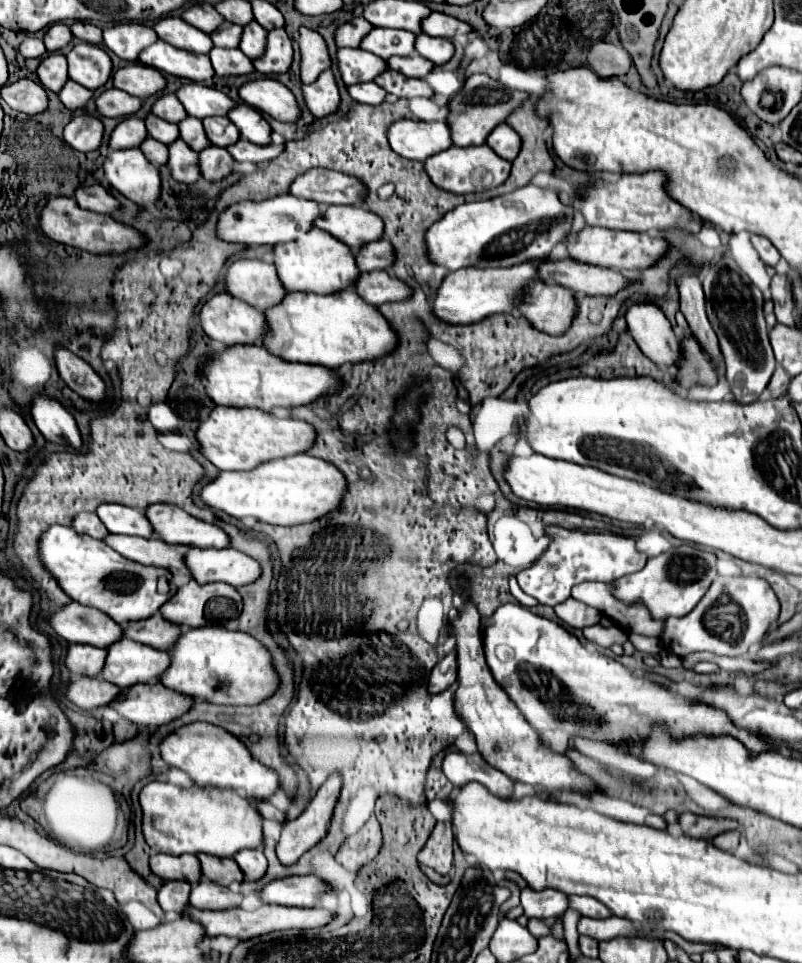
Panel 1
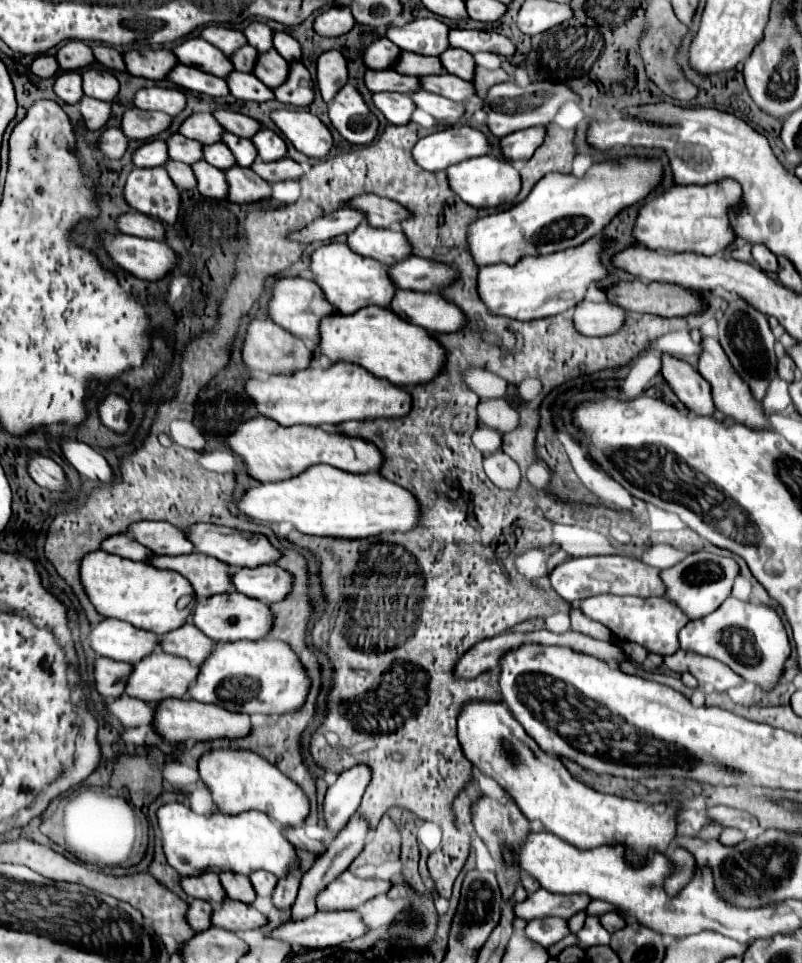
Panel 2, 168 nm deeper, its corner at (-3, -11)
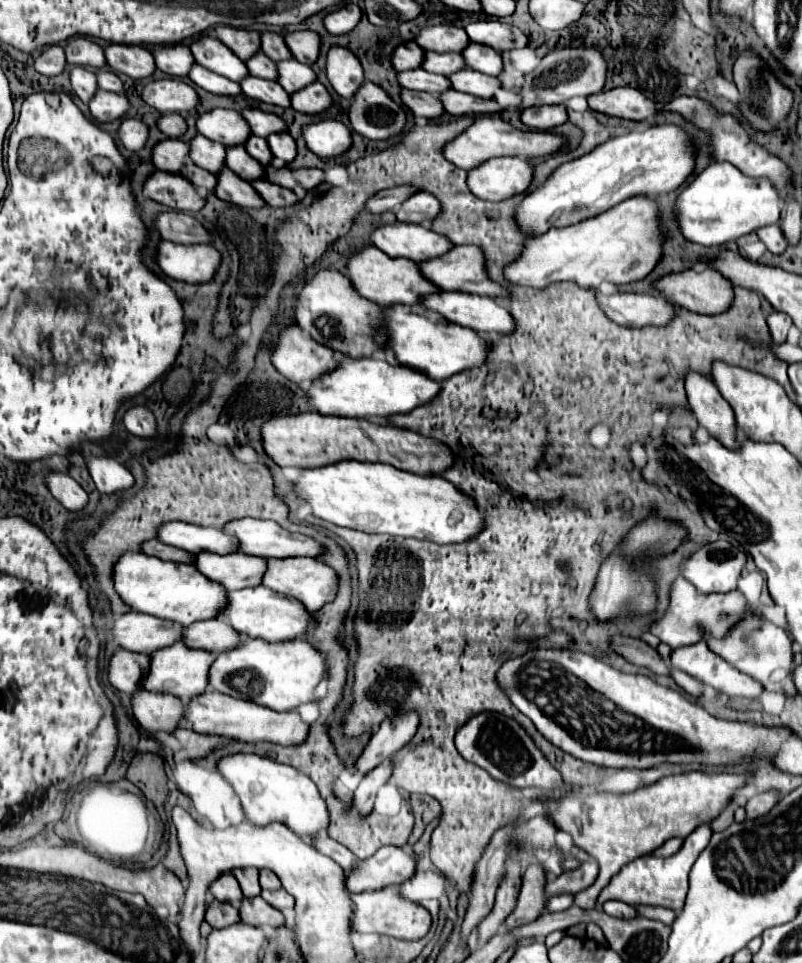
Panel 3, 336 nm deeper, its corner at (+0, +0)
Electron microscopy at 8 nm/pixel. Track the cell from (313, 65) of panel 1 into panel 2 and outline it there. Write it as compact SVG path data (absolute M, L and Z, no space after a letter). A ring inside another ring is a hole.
M326 51L318 57L316 69L318 69L318 87L322 93L322 99L326 103L332 103L332 99L342 89L342 85L348 83L346 59L340 51ZM338 83L340 83L340 89L338 89Z

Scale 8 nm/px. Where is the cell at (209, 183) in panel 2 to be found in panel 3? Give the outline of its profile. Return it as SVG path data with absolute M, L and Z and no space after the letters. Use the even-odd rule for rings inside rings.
M229 168L219 170L217 186L213 188L213 194L217 198L231 202L235 206L241 206L241 208L261 208L261 206L265 206L265 202L255 192L255 188L247 180L239 178L235 172L231 172Z

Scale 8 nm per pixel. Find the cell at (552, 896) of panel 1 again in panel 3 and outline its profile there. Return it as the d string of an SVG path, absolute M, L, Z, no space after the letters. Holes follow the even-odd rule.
M585 862L579 870L571 874L561 874L553 880L547 880L547 896L559 896L559 894L577 894L585 888L589 888L599 874L599 868L595 862Z

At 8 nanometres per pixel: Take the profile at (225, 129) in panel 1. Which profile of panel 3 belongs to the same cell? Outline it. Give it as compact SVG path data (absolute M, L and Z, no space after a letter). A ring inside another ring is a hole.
M249 136L247 142L245 142L243 146L245 146L245 150L247 150L257 162L261 162L261 164L269 164L269 162L273 162L273 154L271 154L271 150L269 150L265 138Z

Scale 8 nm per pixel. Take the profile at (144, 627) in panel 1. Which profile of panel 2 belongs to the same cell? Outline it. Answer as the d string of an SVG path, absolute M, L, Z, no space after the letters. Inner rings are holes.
M186 623L176 631L162 635L160 649L164 653L184 657L192 665L202 665L206 657L214 651L214 641L210 641L196 625Z

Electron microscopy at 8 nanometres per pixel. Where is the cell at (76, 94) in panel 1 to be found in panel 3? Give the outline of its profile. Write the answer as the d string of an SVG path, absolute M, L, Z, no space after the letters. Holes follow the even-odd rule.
M97 90L95 96L89 100L91 116L99 122L111 122L115 118L121 118L129 108L129 102L123 94L111 94Z

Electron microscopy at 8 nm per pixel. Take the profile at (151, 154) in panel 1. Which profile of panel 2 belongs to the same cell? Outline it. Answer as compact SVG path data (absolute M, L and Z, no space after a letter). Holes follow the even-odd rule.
M168 161L166 171L168 171L168 175L170 175L172 181L174 181L174 185L176 185L180 191L196 189L196 177L194 177L194 171L192 171L190 165L178 163L178 161Z

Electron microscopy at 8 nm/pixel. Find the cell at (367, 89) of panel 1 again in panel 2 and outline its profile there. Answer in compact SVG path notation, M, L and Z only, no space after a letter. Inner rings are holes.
M374 93L374 103L394 125L408 125L416 109L410 95L400 93Z

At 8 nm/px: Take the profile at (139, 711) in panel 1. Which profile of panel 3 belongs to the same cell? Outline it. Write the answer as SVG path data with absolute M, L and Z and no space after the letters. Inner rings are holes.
M205 692L195 698L191 698L185 704L185 716L183 716L191 728L199 734L217 734L233 740L245 740L245 742L275 742L283 746L299 744L307 736L309 724L299 718L295 712L275 712L271 708L259 706L255 702L247 700L235 700L231 696L219 694L219 692Z

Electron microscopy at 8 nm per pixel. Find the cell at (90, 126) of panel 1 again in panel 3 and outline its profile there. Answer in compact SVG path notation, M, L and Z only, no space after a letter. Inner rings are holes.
M125 118L117 130L117 136L127 150L135 152L135 150L141 150L143 144L147 142L147 132L149 128L143 122L135 118Z

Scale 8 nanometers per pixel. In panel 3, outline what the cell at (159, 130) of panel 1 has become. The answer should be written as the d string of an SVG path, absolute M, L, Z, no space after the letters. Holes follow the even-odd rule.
M195 134L189 142L189 158L197 166L215 174L221 166L225 166L225 146L219 142L211 142L201 134Z

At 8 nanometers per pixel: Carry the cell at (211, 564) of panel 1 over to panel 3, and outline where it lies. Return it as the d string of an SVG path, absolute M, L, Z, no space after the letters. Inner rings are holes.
M271 558L267 560L267 570L263 572L261 584L283 596L297 598L307 610L319 610L335 598L337 574L317 558Z

